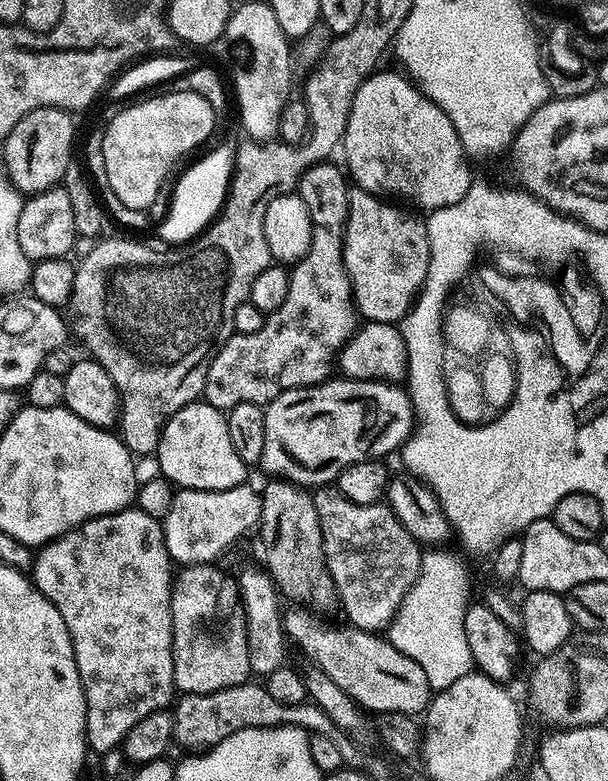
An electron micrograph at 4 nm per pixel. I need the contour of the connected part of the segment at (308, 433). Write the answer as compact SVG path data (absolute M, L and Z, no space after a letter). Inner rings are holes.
M329 378L323 384L312 384L309 388L295 388L286 390L278 398L274 398L264 408L264 421L266 422L266 446L262 446L262 458L259 467L265 468L266 471L272 472L273 477L291 480L293 484L301 486L328 486L340 476L340 471L346 466L366 462L367 460L383 461L384 456L388 456L392 451L403 449L405 440L412 435L414 425L418 417L416 409L412 407L412 398L399 383L389 382L386 380L349 380L347 378Z

